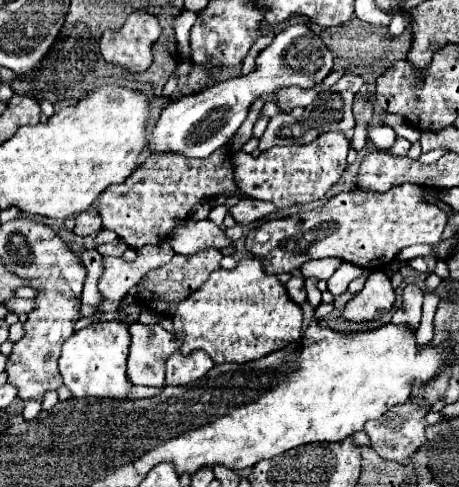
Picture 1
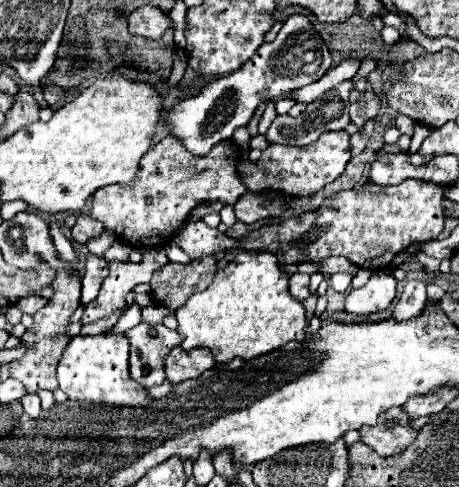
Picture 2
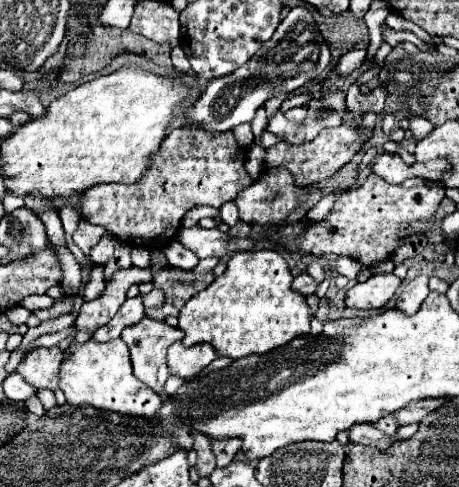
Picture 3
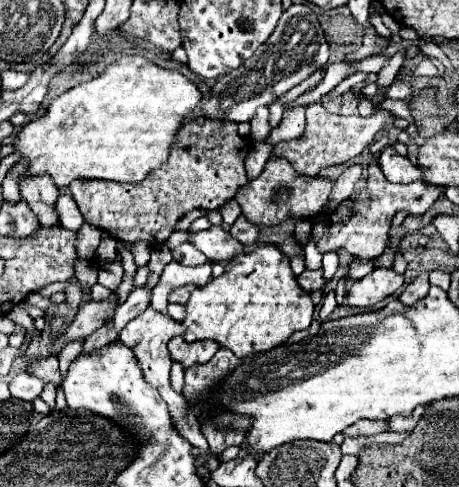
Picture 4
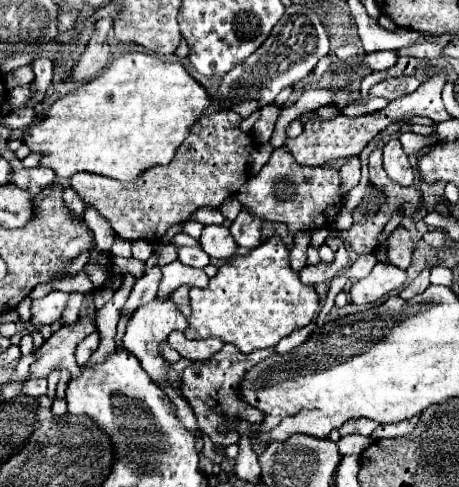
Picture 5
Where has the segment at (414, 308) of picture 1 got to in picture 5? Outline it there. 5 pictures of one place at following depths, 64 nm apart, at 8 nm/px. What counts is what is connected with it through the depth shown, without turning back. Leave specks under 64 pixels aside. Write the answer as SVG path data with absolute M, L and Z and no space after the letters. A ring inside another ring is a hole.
M422 270L422 272L416 276L416 280L412 280L412 282L400 292L400 298L402 298L402 300L410 300L410 298L414 298L416 294L424 292L424 290L430 286L428 276L430 276L430 270Z

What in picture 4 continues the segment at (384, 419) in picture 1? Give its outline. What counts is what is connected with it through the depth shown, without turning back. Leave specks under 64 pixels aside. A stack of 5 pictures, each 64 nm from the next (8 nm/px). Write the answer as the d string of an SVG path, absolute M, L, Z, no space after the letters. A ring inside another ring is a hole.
M360 420L352 426L348 426L342 434L350 436L350 438L358 438L358 436L374 436L374 434L380 434L380 432L386 432L386 430L388 430L388 420L384 420L384 422Z

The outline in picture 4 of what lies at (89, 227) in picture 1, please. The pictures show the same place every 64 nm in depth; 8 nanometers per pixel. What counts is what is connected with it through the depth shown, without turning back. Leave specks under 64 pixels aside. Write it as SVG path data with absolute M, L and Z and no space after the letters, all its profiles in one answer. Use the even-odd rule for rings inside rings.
M82 224L82 228L76 232L76 246L78 246L78 256L82 258L94 258L94 250L100 244L102 230L94 228L90 224Z

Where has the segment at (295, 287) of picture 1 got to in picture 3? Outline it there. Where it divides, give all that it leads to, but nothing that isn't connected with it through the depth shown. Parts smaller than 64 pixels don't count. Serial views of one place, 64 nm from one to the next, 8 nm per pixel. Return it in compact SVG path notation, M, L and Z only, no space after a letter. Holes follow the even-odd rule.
M304 272L304 274L298 274L298 276L294 278L294 282L292 282L292 290L294 290L294 292L300 292L302 296L310 296L310 294L314 294L314 290L316 290L316 282L314 282L314 278L308 276L306 272Z

